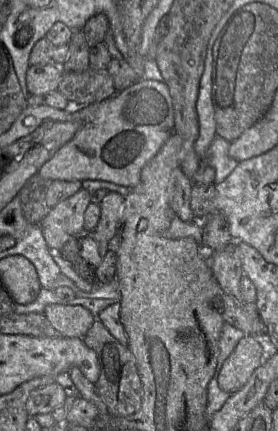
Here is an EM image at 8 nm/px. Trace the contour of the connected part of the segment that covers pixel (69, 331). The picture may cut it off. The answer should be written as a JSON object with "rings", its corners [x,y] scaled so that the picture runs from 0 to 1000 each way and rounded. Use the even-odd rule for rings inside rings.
{"rings":[[[248,705],[169,708],[155,729],[205,768],[234,784],[299,784],[345,735],[299,710]]]}

